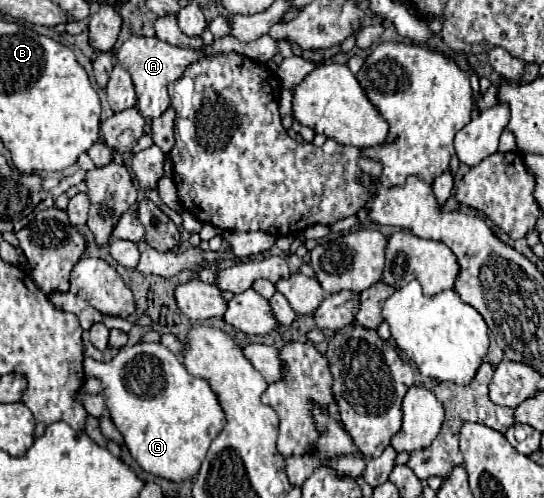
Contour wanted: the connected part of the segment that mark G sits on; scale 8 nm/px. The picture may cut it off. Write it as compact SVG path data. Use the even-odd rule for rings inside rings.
M138 343L132 347L122 347L110 363L96 363L94 375L102 381L110 417L122 433L124 443L138 465L144 471L168 481L192 479L202 465L212 439L224 427L224 411L208 381L190 375L178 357L170 353L162 343Z

